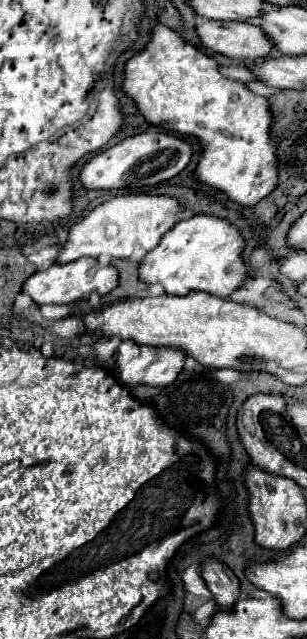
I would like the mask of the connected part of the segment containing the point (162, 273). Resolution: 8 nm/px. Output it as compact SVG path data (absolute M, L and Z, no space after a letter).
M194 215L190 219L178 221L176 227L172 227L172 231L164 233L158 247L148 251L138 261L138 279L144 281L146 285L160 283L164 287L164 293L170 293L170 295L188 295L192 291L204 291L204 293L210 293L216 297L226 297L246 281L242 249L244 249L244 239L240 237L240 233L234 225L230 225L228 221L224 221L220 217Z

